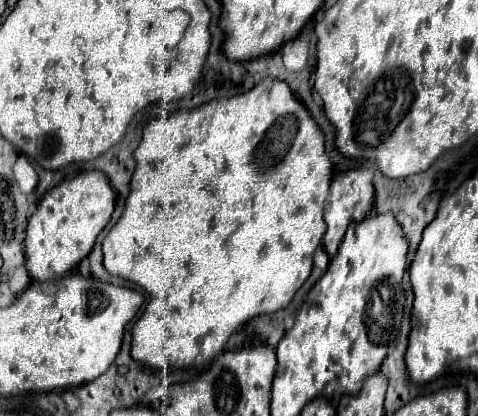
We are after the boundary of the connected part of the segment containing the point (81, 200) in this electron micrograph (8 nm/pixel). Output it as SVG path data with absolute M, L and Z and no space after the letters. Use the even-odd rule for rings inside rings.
M101 171L80 172L47 191L27 225L25 257L31 279L49 281L71 273L93 249L95 239L109 223L113 209L115 191Z

